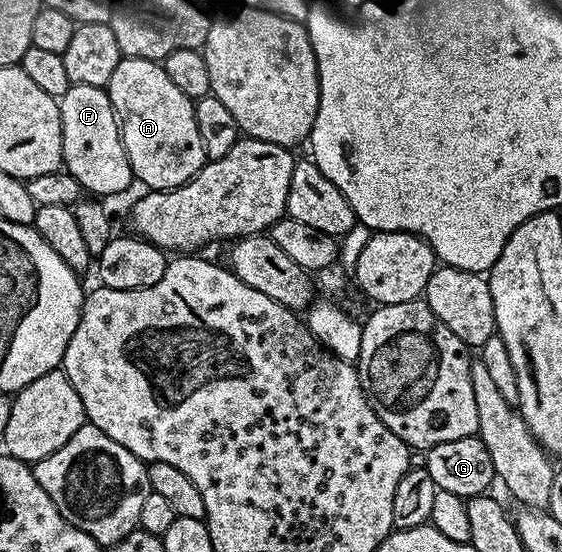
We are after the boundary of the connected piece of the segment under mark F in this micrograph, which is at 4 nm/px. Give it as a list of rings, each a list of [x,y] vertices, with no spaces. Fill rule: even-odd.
[[[73,84],[59,99],[59,105],[61,161],[67,173],[79,180],[82,191],[93,196],[121,194],[129,185],[134,185],[133,169],[121,139],[121,127],[117,121],[117,114],[113,111],[108,89]]]

